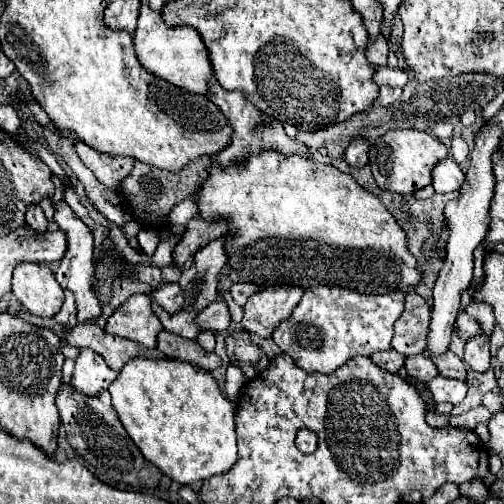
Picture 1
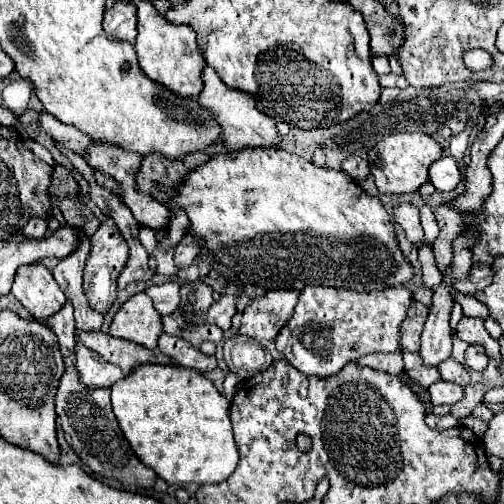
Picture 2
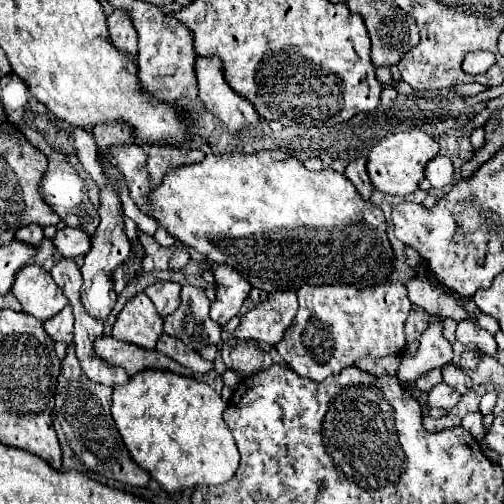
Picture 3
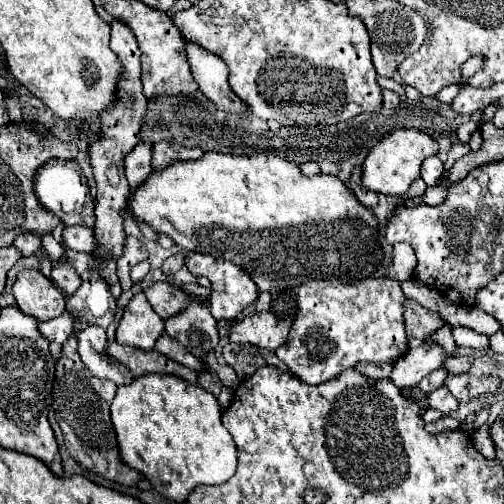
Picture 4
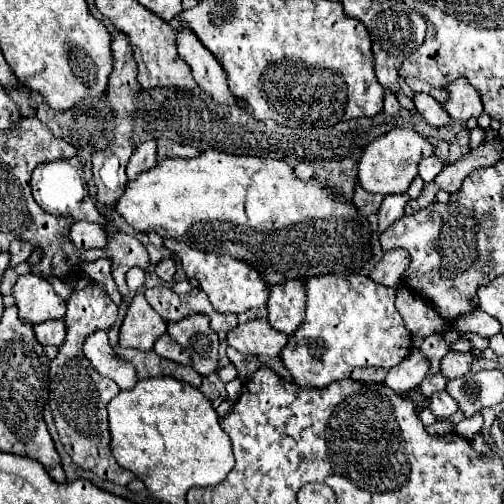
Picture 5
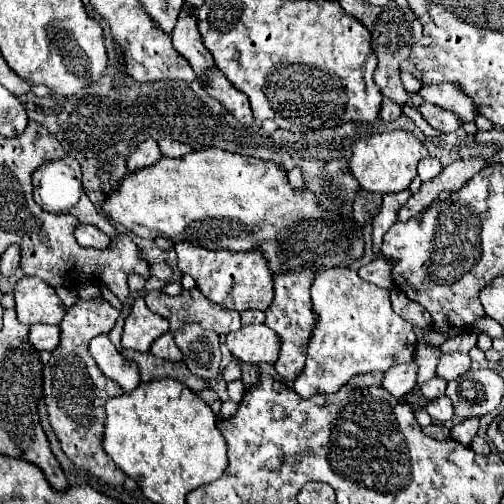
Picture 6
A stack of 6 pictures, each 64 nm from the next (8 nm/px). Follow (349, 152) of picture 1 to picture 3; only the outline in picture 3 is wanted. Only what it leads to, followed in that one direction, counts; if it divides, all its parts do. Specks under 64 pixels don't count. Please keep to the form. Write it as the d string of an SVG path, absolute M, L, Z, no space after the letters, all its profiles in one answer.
M366 158L362 160L352 160L352 164L348 164L346 172L348 180L358 188L358 192L362 194L364 200L370 198L370 192L372 192L372 184L370 184L370 178L368 178L368 170L366 170Z

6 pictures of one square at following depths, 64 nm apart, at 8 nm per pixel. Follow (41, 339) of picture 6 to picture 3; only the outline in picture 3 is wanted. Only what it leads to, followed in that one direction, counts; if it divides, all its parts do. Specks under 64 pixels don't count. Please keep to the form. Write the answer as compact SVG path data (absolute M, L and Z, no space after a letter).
M66 306L62 312L52 316L50 320L46 320L44 322L44 330L50 334L52 340L64 342L64 344L72 344L72 330L74 330L72 308Z

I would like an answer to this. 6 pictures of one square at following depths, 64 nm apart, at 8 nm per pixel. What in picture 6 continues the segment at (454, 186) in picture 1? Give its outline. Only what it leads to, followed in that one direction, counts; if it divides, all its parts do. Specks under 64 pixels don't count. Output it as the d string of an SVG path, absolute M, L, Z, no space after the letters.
M428 156L428 158L420 160L420 164L418 164L418 176L422 178L422 182L432 180L434 176L438 176L438 174L440 174L440 170L442 170L440 160L438 160L438 158L432 158L432 156Z

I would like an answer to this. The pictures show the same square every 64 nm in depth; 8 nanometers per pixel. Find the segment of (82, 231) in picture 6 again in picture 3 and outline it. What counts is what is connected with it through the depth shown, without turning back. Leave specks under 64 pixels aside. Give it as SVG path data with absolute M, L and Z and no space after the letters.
M62 228L52 238L54 248L62 254L62 258L76 258L84 256L90 250L90 238L80 228Z

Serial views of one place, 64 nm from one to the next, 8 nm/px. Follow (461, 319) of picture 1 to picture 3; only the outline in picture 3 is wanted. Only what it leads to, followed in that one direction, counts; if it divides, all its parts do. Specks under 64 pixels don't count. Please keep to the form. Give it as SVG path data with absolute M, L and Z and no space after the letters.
M466 318L466 320L458 322L456 340L462 342L466 348L474 348L482 354L488 354L488 356L498 354L498 346L496 346L494 336L490 332L482 330L480 326L476 326L476 320L472 320L472 318Z

